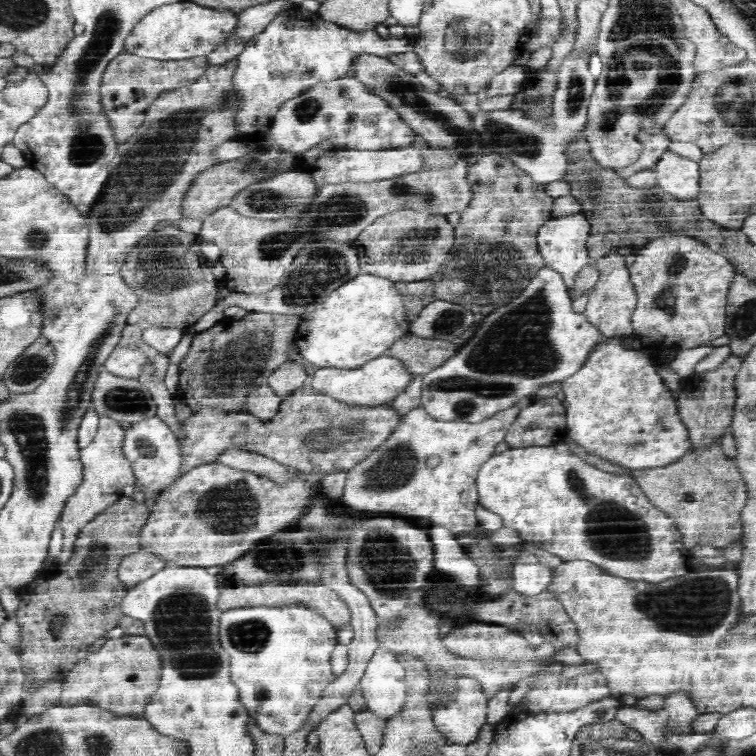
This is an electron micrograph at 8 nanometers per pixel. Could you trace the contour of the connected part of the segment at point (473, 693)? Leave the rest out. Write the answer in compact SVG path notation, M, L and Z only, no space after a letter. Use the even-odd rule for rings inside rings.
M462 678L457 700L432 716L443 737L452 744L474 744L487 724L491 698L475 678Z

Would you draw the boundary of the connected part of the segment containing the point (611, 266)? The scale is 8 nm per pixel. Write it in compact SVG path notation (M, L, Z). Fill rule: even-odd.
M617 250L593 260L599 279L596 287L588 294L585 313L588 320L596 325L602 333L613 337L630 337L634 335L634 323L632 316L638 306L638 294L626 258Z

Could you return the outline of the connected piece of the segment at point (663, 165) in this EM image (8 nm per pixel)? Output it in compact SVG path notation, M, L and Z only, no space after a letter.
M666 152L654 168L657 186L677 200L696 201L701 194L701 171L698 163Z

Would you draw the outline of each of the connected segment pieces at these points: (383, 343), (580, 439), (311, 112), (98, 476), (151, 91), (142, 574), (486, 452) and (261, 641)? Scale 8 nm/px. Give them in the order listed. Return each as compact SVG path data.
M360 272L358 276L328 294L324 302L314 305L311 311L304 315L296 333L295 348L297 354L315 368L351 369L387 354L387 348L391 344L409 333L408 328L409 318L402 297L394 287L392 279Z
M613 344L600 346L600 348L598 348L595 352L592 352L592 357L588 360L588 363L584 366L584 368L582 368L582 370L578 370L576 374L565 378L560 385L562 391L561 396L563 401L566 403L568 439L580 445L588 454L599 456L608 462L613 462L614 464L638 471L670 466L670 464L678 462L685 454L688 454L691 449L694 449L694 441L692 441L691 432L689 432L688 427L686 427L686 423L682 421L682 415L680 415L678 396L676 396L676 393L672 391L672 387L666 383L666 377L658 371L656 365L652 364L652 361L650 361L650 359L648 359L643 353L622 348L621 346L614 346Z
M354 77L313 86L302 94L287 98L275 110L270 128L263 134L261 146L286 153L304 153L320 139L334 139L335 149L386 150L388 147L412 145L414 131L402 118L384 106L384 101L368 94Z
M102 416L96 436L88 446L80 450L80 458L84 463L84 480L74 497L67 506L64 506L64 512L59 520L59 529L63 534L63 547L57 558L58 566L66 563L73 555L76 540L84 526L101 510L104 510L104 507L110 506L117 498L120 498L124 486L135 482L132 462L124 454L122 439L124 439L124 430L118 421Z
M126 52L114 58L102 73L99 101L101 112L108 118L117 144L123 145L136 132L136 128L144 122L146 110L160 91L178 88L200 78L210 65L208 55L179 61L159 61Z
M138 549L122 557L117 568L117 579L126 587L131 587L140 582L140 579L152 576L164 565L166 562L162 562L157 556Z
M421 404L399 417L396 429L384 439L371 453L348 470L342 500L356 510L380 510L398 512L408 516L420 516L447 528L452 534L470 533L478 528L475 517L476 503L479 500L477 472L495 454L495 446L504 440L512 422L522 408L512 405L494 416L476 422L445 421L434 418Z
M286 603L228 607L221 610L217 628L220 645L231 659L232 680L238 684L239 700L247 713L258 719L258 725L264 731L285 735L298 728L330 682L333 674L330 658L339 646L339 627L314 607L304 603Z

